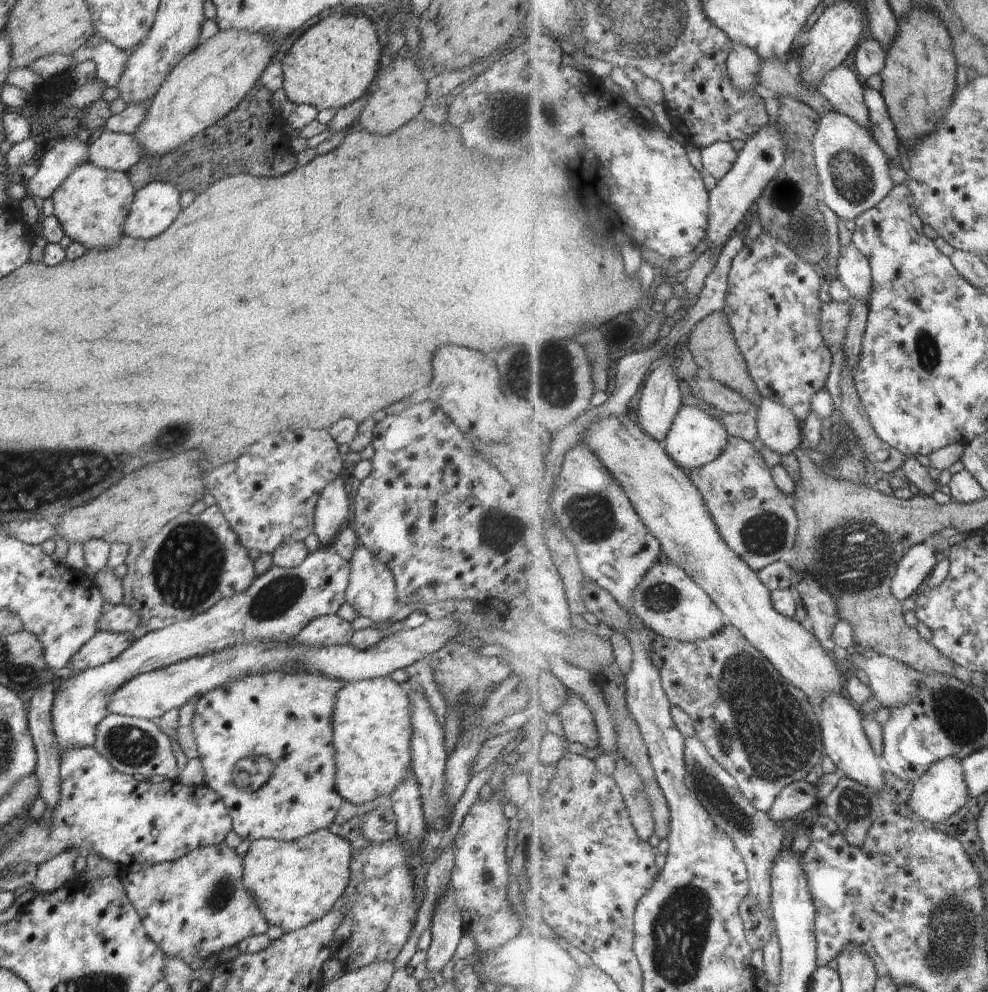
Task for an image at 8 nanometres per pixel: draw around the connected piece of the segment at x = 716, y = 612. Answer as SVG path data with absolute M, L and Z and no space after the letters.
M659 562L633 592L631 610L657 635L669 639L694 642L706 640L729 624L716 601L682 566L674 562Z

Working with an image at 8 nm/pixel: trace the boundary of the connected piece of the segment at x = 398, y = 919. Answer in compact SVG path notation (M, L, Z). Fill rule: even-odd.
M396 836L382 844L371 844L361 854L351 858L349 883L336 906L343 912L344 920L334 931L330 956L338 960L345 972L355 971L380 961L392 963L404 948L420 906L420 903L415 902L413 871L409 866L409 856L412 853L413 851Z

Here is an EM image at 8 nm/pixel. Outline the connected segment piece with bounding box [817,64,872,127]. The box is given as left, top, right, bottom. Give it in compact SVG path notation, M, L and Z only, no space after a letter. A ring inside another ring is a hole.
M847 65L831 70L817 86L820 92L833 104L833 110L849 114L852 118L870 127L871 110L865 96L867 84Z

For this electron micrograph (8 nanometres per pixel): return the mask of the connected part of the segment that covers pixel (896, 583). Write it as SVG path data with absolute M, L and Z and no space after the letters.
M926 543L914 545L904 555L893 580L893 592L902 601L920 590L941 560L940 553Z

